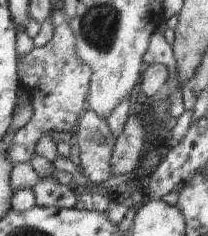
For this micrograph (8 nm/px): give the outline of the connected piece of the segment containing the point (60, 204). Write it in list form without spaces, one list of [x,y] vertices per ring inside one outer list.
[[[54,173],[41,178],[31,189],[34,192],[38,207],[53,207],[70,209],[76,204],[79,191],[75,187],[65,188],[58,180],[54,180]]]

